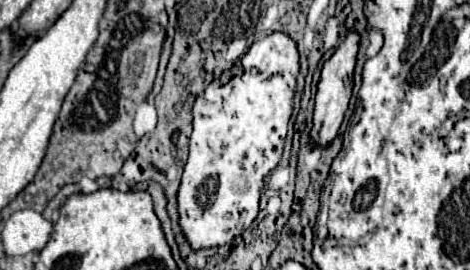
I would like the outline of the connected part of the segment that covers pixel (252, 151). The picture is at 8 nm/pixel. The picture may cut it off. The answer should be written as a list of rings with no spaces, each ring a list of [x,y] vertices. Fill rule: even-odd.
[[[272,33],[256,41],[228,73],[222,73],[218,81],[210,83],[204,93],[196,97],[192,107],[192,135],[188,141],[190,153],[178,187],[178,225],[192,251],[222,247],[256,219],[264,177],[282,157],[298,71],[296,43],[284,33]]]

